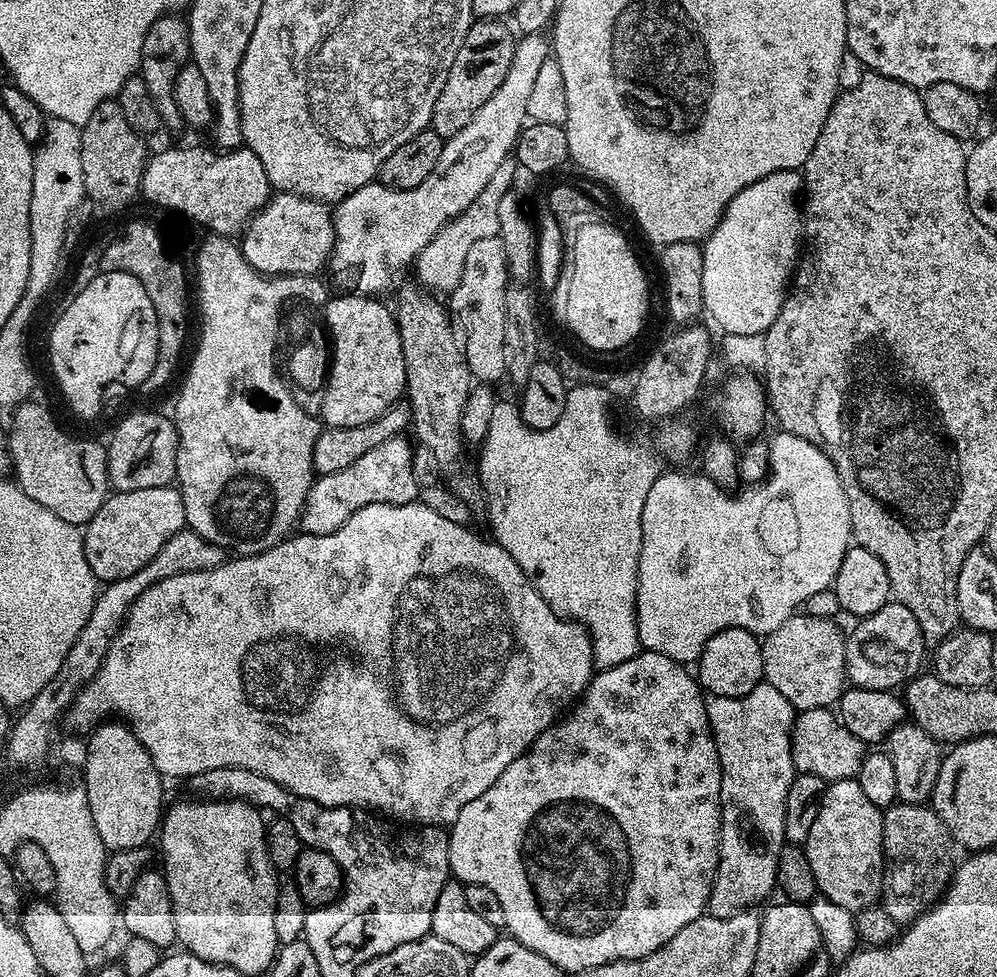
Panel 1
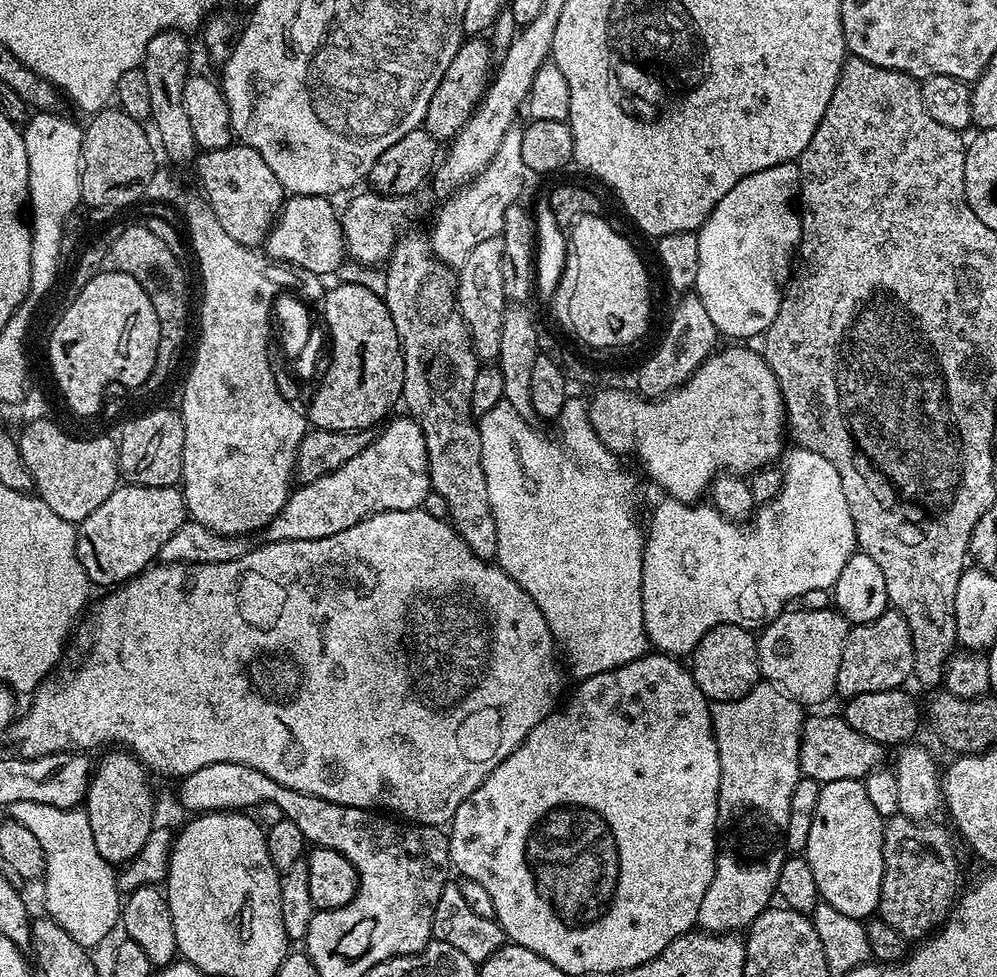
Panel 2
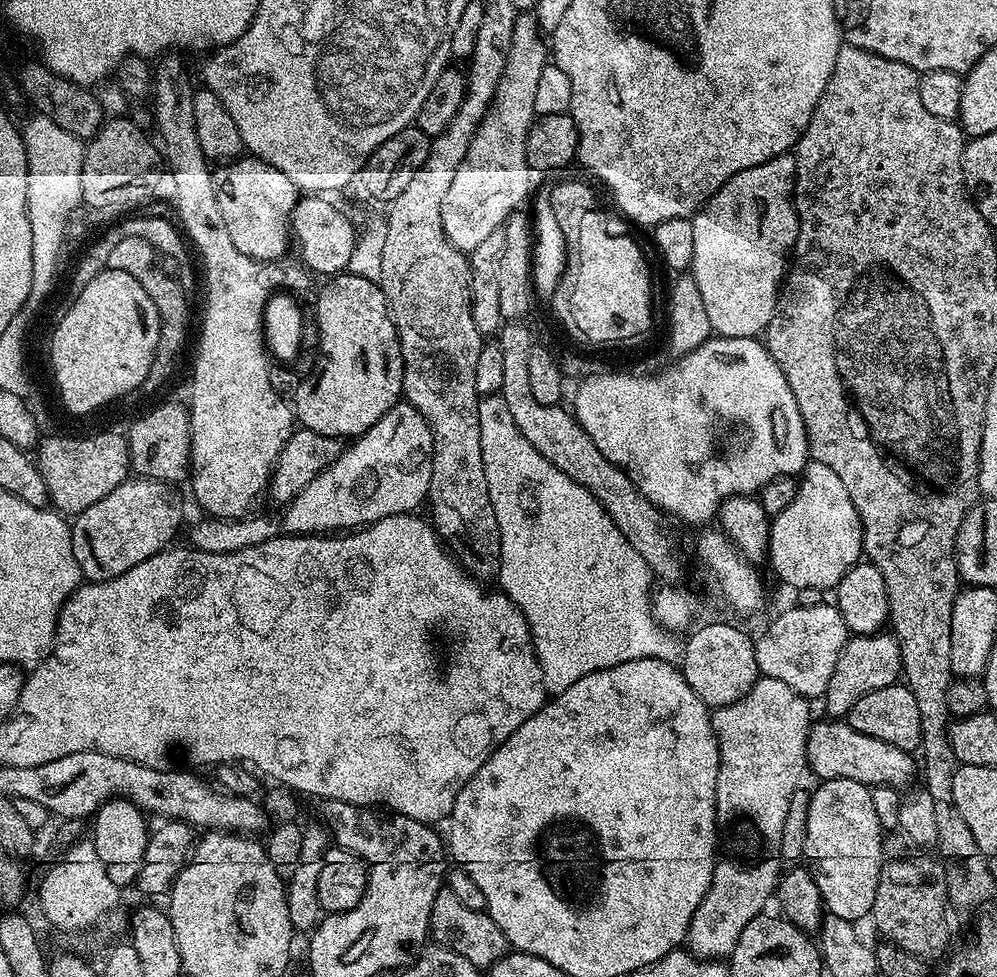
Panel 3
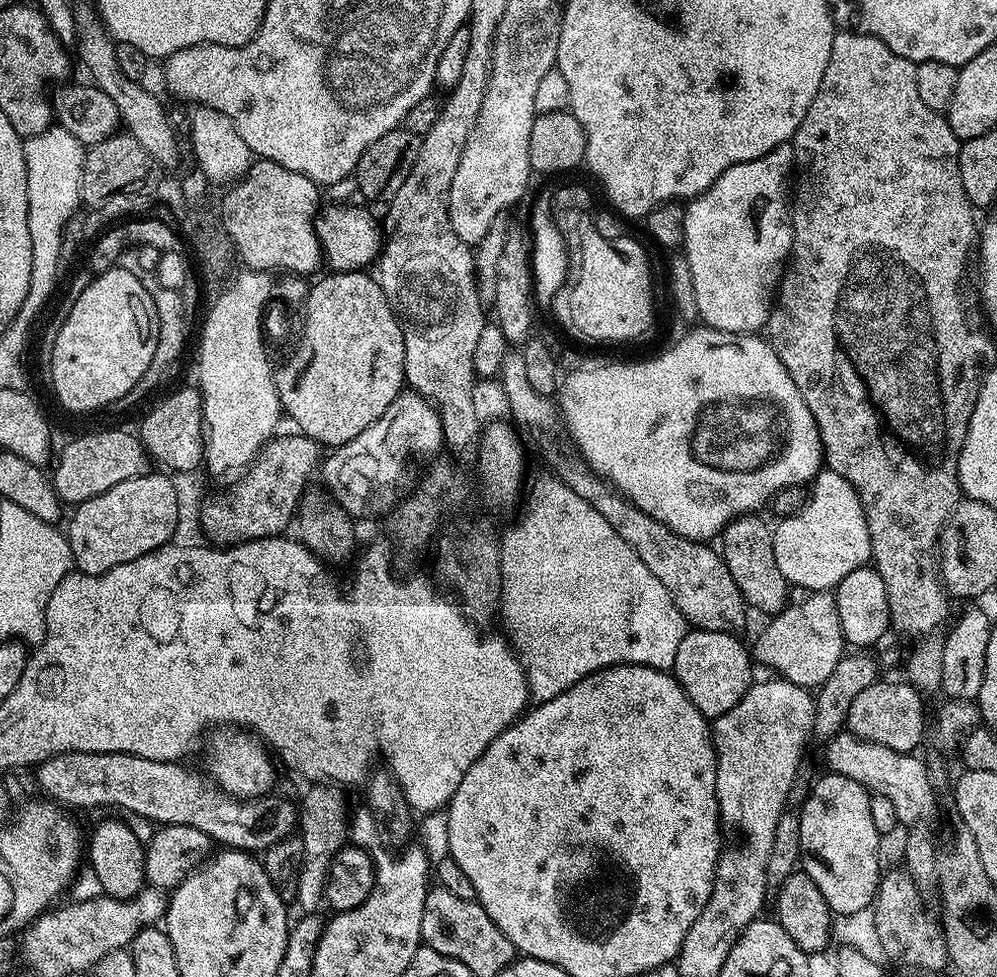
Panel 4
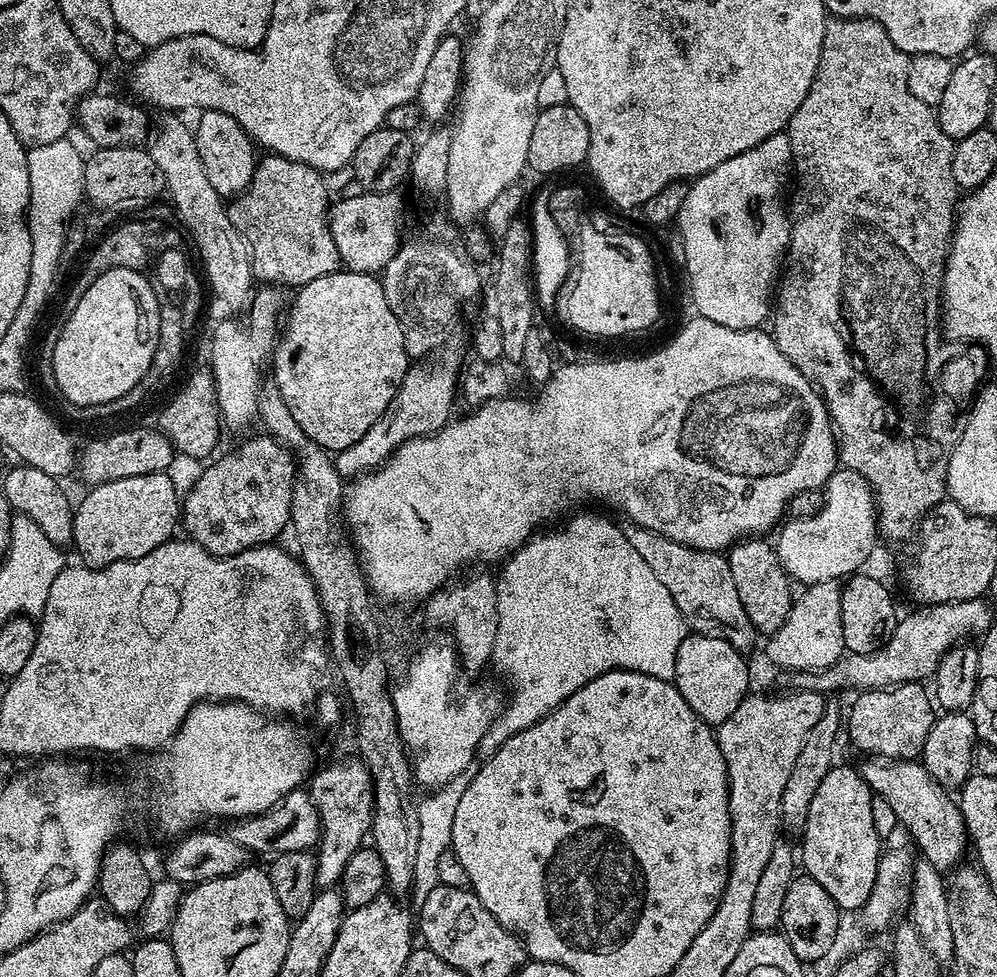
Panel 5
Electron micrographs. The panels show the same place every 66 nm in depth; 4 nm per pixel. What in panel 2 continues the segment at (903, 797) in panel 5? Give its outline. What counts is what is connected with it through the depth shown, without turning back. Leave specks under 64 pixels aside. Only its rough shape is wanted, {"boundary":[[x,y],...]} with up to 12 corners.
{"boundary":[[809,715],[800,771],[821,785],[864,780],[885,745],[839,715]]}

